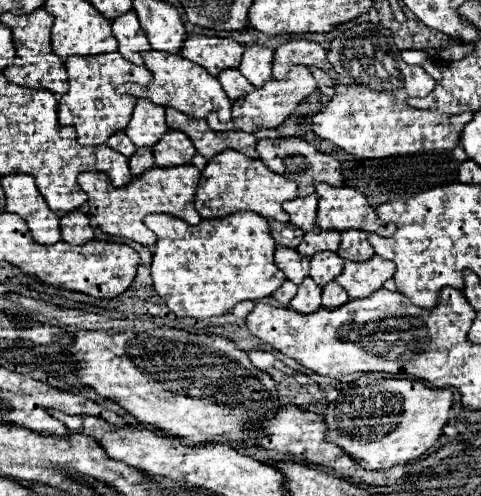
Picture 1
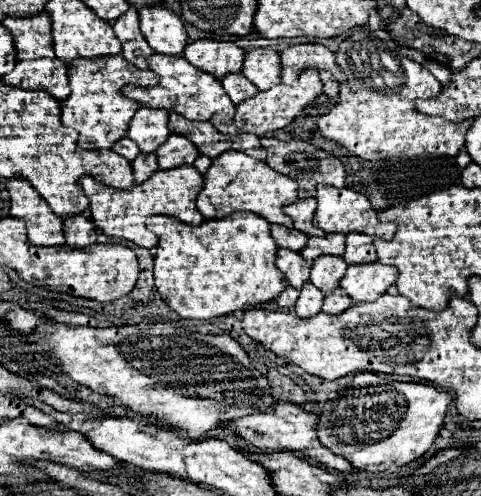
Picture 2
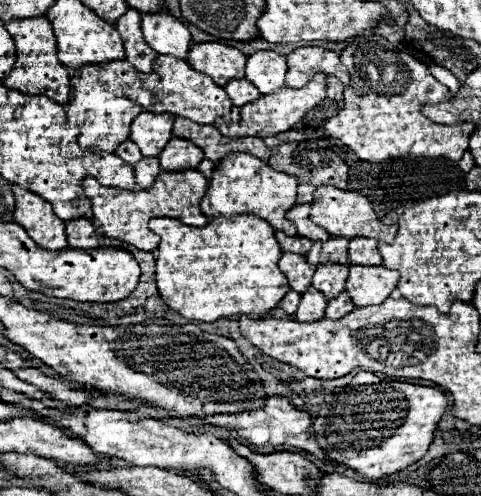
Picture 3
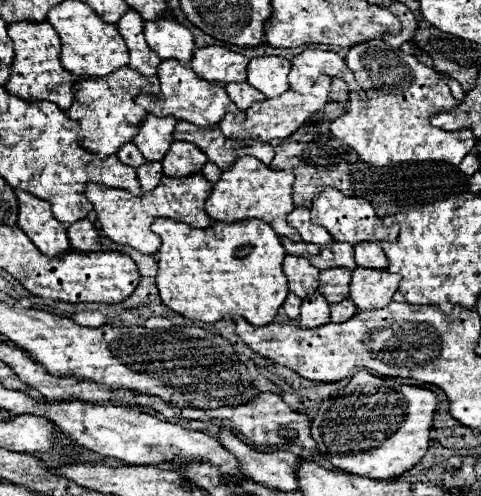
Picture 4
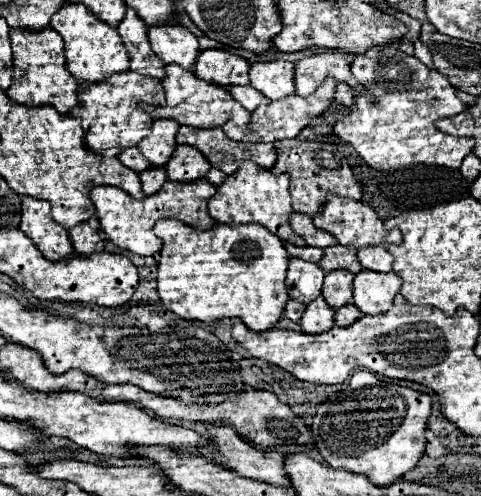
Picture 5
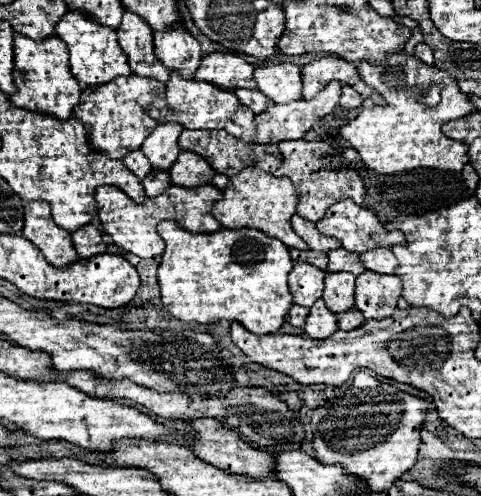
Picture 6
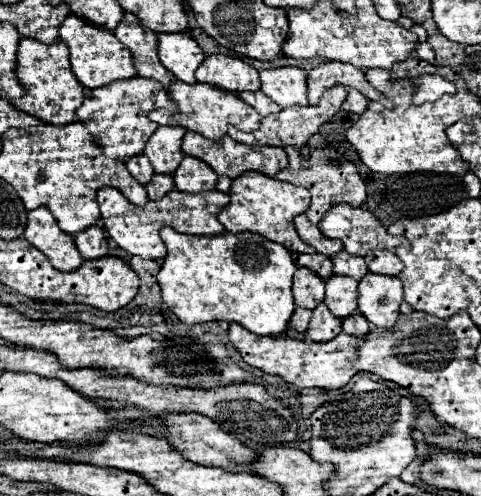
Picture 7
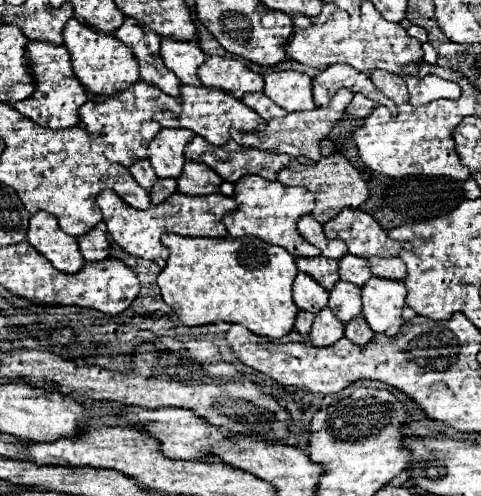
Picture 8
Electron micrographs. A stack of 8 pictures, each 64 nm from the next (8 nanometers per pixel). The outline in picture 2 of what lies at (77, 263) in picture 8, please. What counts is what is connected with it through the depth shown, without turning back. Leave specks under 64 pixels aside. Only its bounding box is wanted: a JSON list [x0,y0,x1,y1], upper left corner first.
[6,178,64,246]

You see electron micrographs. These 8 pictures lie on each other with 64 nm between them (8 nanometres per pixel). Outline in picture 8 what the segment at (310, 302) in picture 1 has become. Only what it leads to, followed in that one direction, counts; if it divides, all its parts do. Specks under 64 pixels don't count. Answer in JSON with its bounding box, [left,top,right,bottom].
[310,308,344,346]

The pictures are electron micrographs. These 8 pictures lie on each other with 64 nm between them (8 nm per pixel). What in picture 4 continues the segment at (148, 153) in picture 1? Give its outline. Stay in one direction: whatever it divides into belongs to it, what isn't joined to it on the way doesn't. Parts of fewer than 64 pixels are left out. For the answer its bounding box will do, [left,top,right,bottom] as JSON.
[136,160,162,192]

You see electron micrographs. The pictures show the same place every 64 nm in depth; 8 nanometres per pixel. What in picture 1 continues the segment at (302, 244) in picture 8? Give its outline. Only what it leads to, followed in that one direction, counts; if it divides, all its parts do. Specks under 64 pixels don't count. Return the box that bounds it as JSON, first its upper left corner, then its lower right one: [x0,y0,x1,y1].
[194,150,296,222]

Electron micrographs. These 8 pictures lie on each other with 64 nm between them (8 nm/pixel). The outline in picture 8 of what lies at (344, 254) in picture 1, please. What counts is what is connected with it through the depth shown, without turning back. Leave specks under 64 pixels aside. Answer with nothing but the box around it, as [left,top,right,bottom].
[368,256,406,280]

